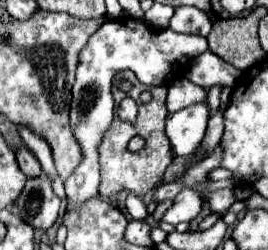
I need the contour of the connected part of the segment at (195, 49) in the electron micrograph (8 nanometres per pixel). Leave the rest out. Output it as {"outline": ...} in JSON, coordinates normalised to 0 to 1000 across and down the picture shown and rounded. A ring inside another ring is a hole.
{"outline":[[[466,68],[451,84],[407,84],[377,100],[340,148],[332,172],[295,212],[287,260],[287,316],[272,340],[272,396],[265,396],[265,452],[257,500],[265,524],[302,588],[302,652],[280,668],[272,700],[243,724],[243,772],[257,796],[257,828],[302,820],[340,788],[369,788],[369,580],[384,540],[422,492],[422,324],[429,300],[451,284],[489,276],[526,332],[549,348],[623,340],[638,316],[668,308],[705,244],[750,212],[765,212],[772,156],[757,140],[698,140],[660,132],[638,116],[578,116],[571,100]]]}

